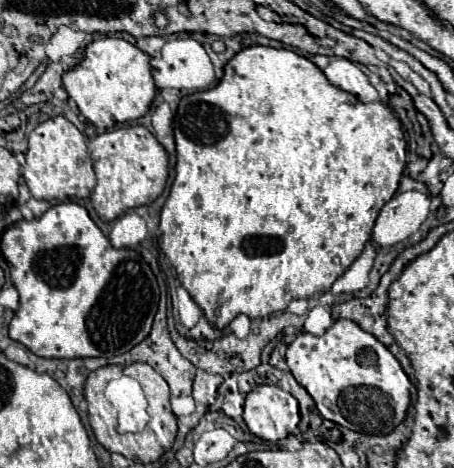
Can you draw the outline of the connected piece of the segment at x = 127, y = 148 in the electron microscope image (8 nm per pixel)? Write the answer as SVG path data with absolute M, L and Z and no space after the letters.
M121 125L89 141L97 185L91 203L103 221L115 221L127 209L153 203L165 189L169 177L169 155L155 135L143 125Z

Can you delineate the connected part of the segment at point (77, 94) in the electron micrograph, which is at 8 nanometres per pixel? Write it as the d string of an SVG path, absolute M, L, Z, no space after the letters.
M115 37L95 39L91 45L87 45L85 57L77 63L73 71L63 75L63 87L77 103L79 113L101 129L113 129L115 125L143 117L157 93L149 55L129 41Z

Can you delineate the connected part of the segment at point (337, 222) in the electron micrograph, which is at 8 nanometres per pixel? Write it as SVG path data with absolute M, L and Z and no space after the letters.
M247 47L239 51L227 65L225 75L217 87L185 95L175 113L175 143L177 143L177 177L171 185L171 193L160 213L160 248L169 257L177 271L181 285L189 291L193 301L203 309L205 319L225 329L237 315L259 319L277 311L285 311L295 299L311 299L331 289L337 277L341 277L351 263L361 255L365 243L371 239L371 229L381 207L395 195L399 179L406 165L407 141L403 139L401 121L383 103L361 103L355 95L333 87L323 71L309 59L273 47Z

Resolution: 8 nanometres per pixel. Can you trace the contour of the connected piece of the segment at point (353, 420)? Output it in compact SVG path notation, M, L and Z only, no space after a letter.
M339 319L321 337L299 333L295 341L289 345L285 359L297 383L303 385L307 393L313 397L323 419L329 419L357 433L375 433L375 435L391 433L405 419L405 411L411 403L409 397L411 381L401 369L399 361L389 353L389 349L381 341L377 341L371 333L363 331L357 323L349 319Z

